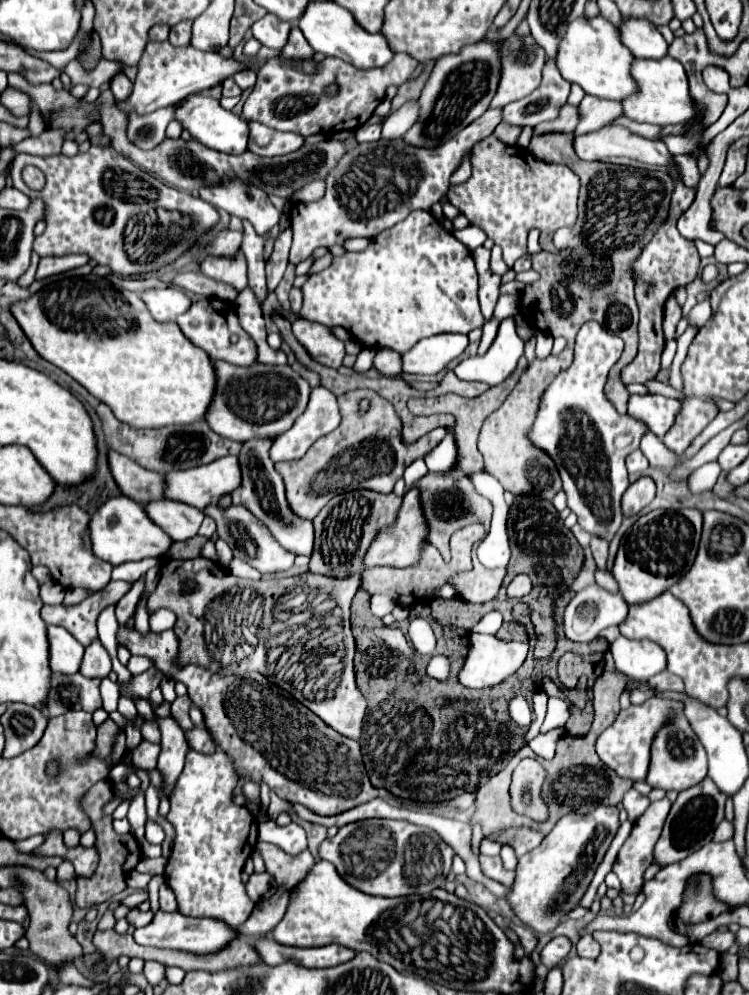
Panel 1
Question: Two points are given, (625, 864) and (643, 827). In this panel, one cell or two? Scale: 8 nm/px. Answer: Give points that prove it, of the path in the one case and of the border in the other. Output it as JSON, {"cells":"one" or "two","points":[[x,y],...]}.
{"cells":"one","points":[[637,849]]}

